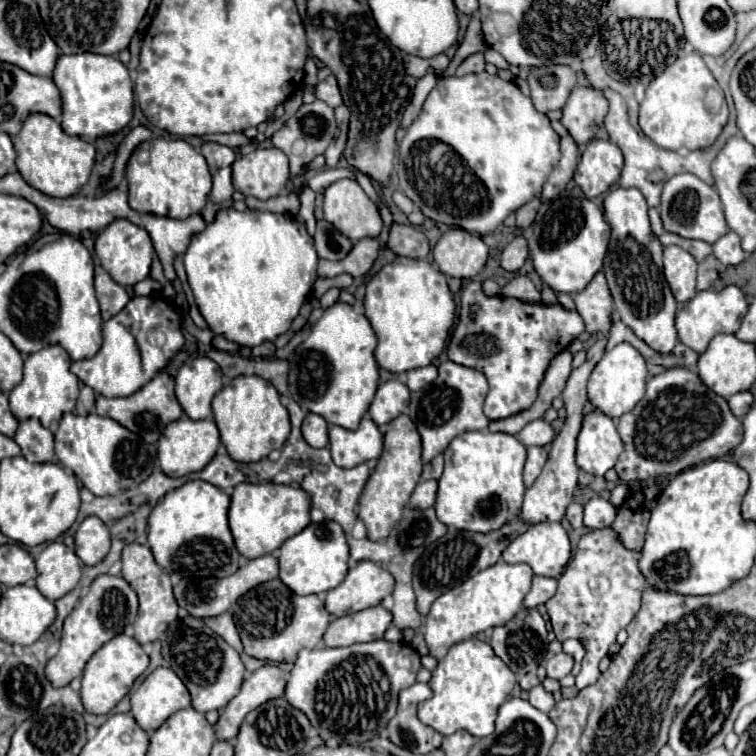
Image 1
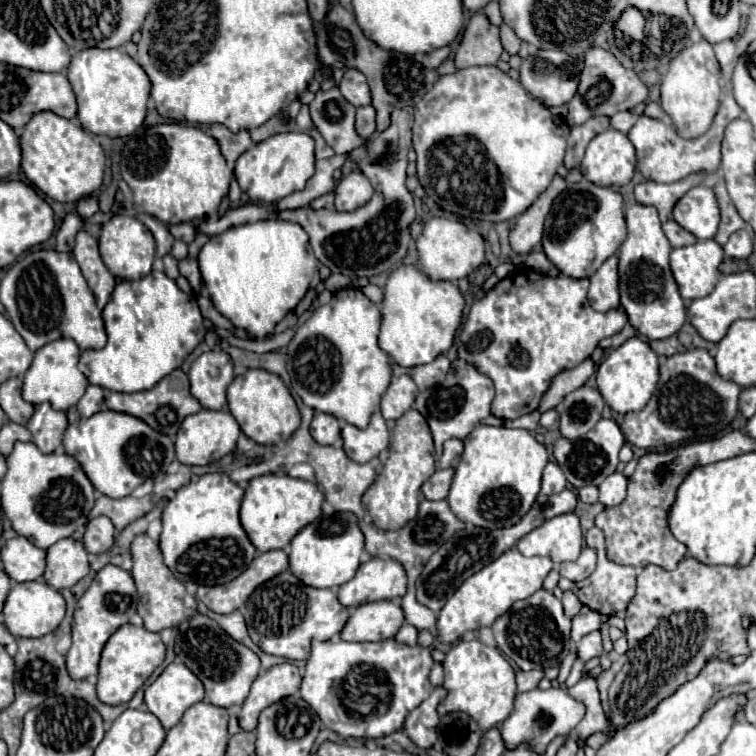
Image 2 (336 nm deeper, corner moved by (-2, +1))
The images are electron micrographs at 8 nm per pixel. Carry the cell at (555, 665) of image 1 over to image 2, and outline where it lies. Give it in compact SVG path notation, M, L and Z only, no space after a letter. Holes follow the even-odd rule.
M594 630L588 636L584 636L580 642L576 642L574 648L578 652L578 658L582 658L584 662L588 662L594 656L600 656L602 654L602 634L600 634L600 630Z

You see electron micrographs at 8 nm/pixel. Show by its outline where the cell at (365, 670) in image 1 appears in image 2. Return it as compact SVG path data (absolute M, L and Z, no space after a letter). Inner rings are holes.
M326 640L314 642L312 654L304 668L302 678L302 698L316 710L322 724L334 730L340 736L354 736L354 738L382 738L402 728L406 716L430 696L430 668L434 660L428 648L422 646L406 646L390 640L380 642L344 642L344 640Z

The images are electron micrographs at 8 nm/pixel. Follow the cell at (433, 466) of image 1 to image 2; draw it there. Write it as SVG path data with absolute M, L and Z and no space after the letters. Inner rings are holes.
M458 438L448 440L448 442L444 444L444 454L442 454L442 458L440 458L440 468L450 468L450 466L454 466L454 462L460 458L462 450L464 450L462 440L458 440Z

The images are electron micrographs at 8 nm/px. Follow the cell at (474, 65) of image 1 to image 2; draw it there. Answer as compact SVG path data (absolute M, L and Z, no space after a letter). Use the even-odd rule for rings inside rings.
M476 12L462 36L462 42L454 54L456 68L488 66L496 64L502 54L500 28L494 26L484 12Z

